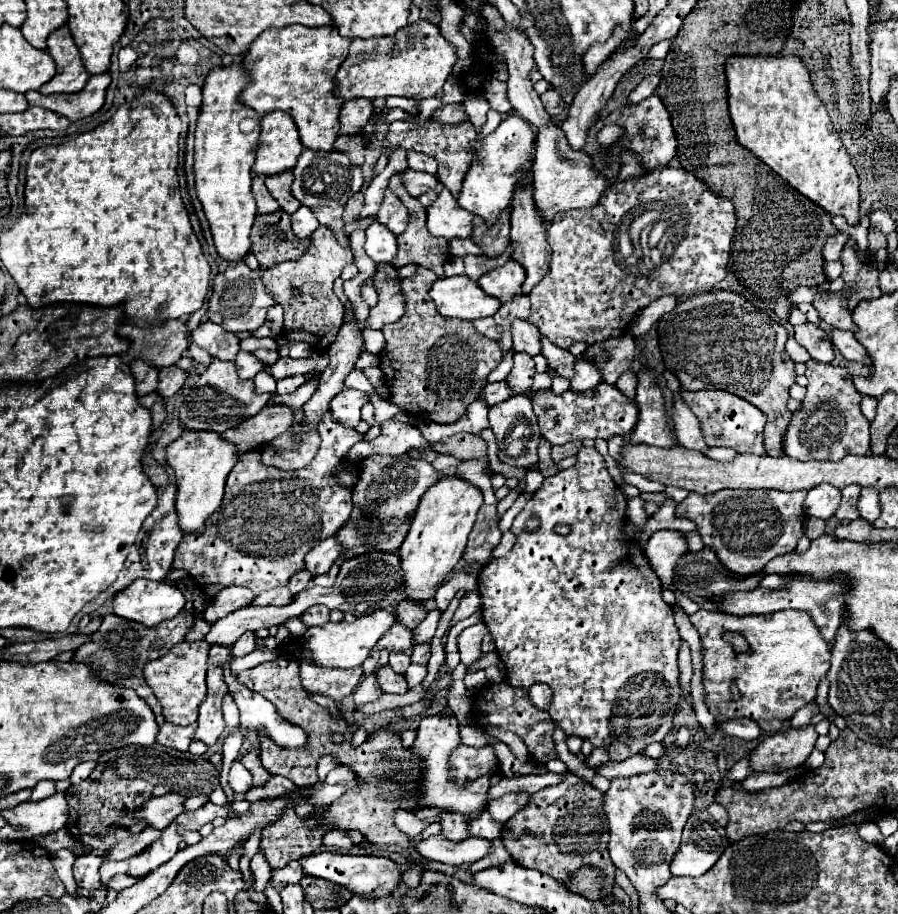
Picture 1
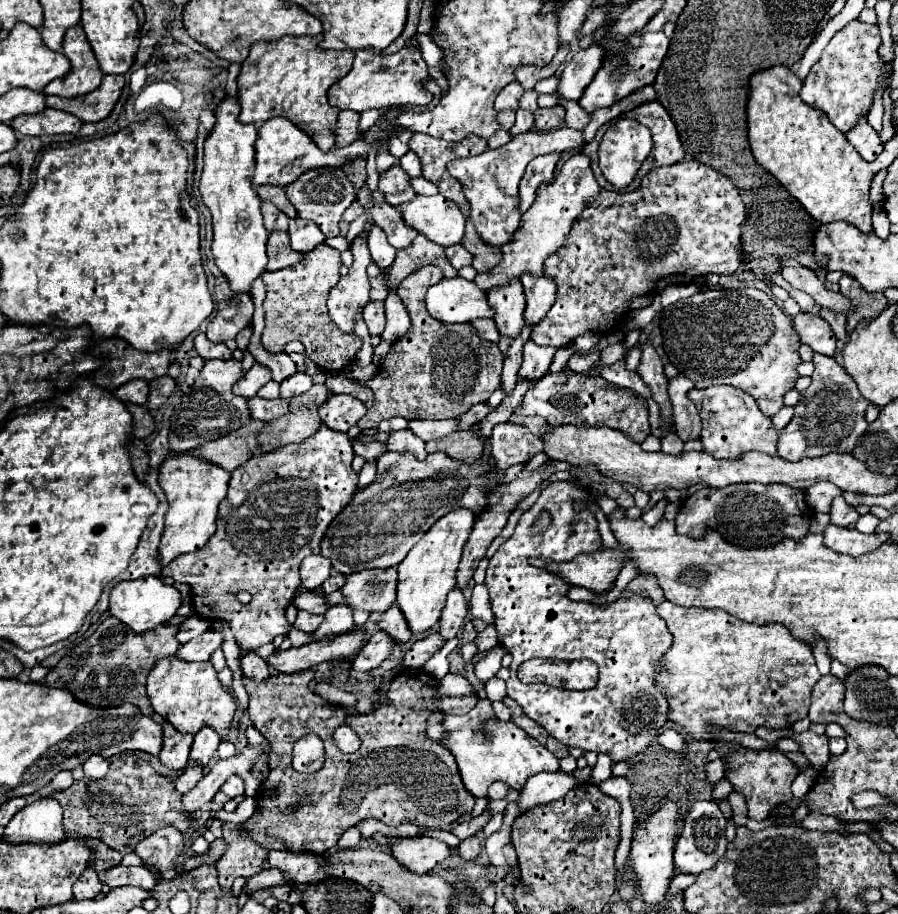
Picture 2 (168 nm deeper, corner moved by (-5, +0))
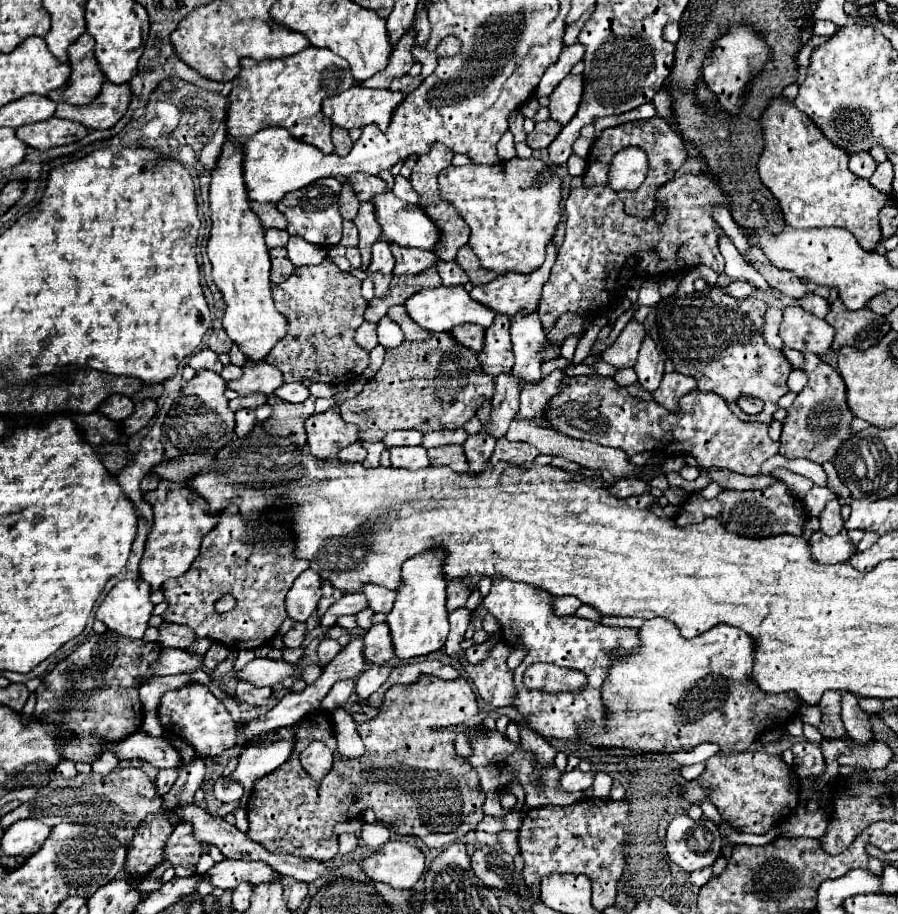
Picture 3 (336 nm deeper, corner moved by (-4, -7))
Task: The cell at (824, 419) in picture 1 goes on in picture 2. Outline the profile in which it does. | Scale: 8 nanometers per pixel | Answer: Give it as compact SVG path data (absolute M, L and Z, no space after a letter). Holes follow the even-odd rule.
M814 353L812 383L800 393L800 401L794 407L792 421L780 431L778 455L786 461L798 461L802 457L822 457L828 453L852 453L858 437L868 429L864 409L870 405L858 391L854 379L844 371L834 357Z

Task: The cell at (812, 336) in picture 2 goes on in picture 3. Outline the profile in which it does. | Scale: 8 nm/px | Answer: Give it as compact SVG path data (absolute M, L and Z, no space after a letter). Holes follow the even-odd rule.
M787 306L783 310L779 336L783 338L787 348L811 354L825 354L833 344L835 330L831 330L825 320L807 314L803 308Z

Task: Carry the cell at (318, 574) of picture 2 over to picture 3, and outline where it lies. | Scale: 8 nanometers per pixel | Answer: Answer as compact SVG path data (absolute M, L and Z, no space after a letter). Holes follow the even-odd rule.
M311 568L297 576L285 600L287 614L293 620L305 622L311 616L311 612L317 608L317 602L321 598L321 582L323 582L321 576Z

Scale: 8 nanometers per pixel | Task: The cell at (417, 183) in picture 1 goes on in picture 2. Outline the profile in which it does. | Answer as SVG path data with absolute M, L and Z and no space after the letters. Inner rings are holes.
M394 163L390 169L380 173L378 191L384 195L384 199L390 205L400 205L400 203L416 197L414 189L410 187L408 181L410 181L410 177L404 173L404 169L398 163Z

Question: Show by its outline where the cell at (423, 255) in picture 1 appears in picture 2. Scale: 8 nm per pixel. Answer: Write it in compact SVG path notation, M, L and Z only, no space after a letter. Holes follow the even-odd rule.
M418 235L410 247L398 251L396 261L392 263L390 273L388 273L390 275L388 277L390 291L396 291L398 285L402 283L402 279L406 279L410 273L414 273L416 269L420 269L424 265L440 267L444 277L456 277L458 275L458 271L448 263L448 259L444 255L444 247L430 243L428 239L424 239L424 235Z

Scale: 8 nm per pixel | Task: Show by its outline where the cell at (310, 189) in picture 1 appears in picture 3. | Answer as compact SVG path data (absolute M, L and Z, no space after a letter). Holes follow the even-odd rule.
M325 178L317 180L311 186L305 186L303 190L295 190L295 194L287 194L283 202L277 202L277 208L287 216L287 232L291 236L301 236L307 242L313 242L317 246L333 246L339 244L341 238L341 212L339 212L339 194L341 194L341 182L337 178Z

